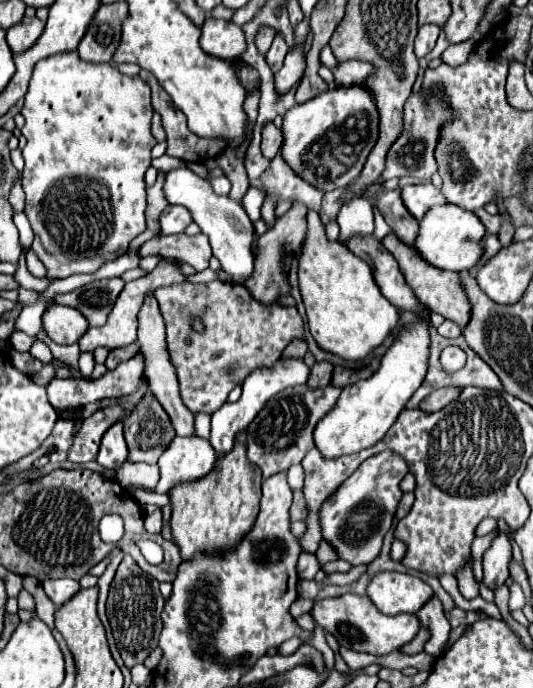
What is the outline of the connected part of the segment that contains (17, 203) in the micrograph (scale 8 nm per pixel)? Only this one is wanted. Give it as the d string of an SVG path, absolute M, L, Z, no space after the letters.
M17 180L17 184L13 186L13 190L9 194L9 204L13 206L13 212L23 212L25 210L25 194L21 190L19 180Z

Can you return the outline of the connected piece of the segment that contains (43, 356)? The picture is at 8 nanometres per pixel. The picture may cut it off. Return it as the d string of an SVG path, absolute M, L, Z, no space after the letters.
M35 340L29 352L31 352L31 356L39 358L43 364L47 364L47 362L51 360L51 350L49 350L49 348L47 348L47 344L45 344L45 342L41 342L41 340Z

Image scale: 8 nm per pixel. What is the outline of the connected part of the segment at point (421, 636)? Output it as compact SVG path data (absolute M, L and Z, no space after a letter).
M419 630L419 634L409 644L405 644L399 652L401 654L419 654L423 650L425 642L427 642L427 630Z

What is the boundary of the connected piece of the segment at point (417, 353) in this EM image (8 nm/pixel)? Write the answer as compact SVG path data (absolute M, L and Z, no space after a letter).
M429 310L421 314L423 322L405 328L399 340L385 352L381 358L379 370L361 382L361 392L353 388L345 388L337 400L337 404L319 420L313 430L315 448L321 452L323 458L333 460L347 454L361 452L375 442L379 442L391 424L397 420L399 412L405 408L405 402L411 394L421 386L425 372L427 372L427 354L429 354L429 334L427 334L427 320Z

